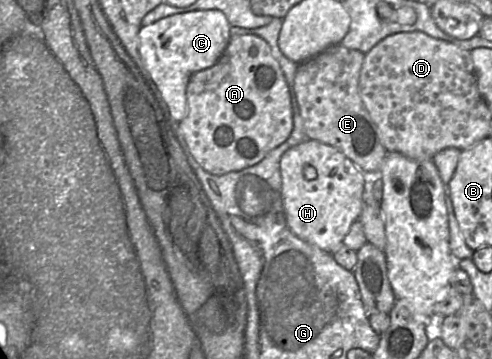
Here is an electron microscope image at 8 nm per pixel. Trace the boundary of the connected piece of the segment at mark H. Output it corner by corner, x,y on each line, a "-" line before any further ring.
305,140
288,149
280,160
286,222
300,239
334,253
362,210
364,172
333,146

